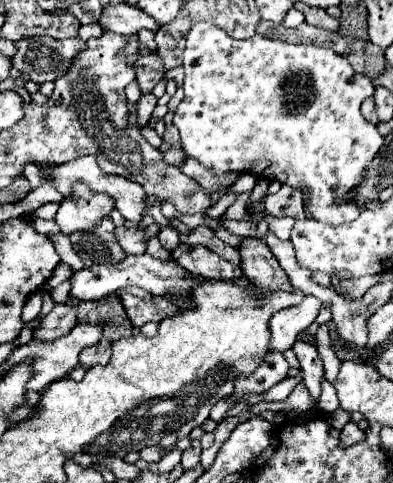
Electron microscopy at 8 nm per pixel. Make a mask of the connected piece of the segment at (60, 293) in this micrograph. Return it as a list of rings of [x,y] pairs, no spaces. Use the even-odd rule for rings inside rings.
[[[65,280],[61,286],[53,288],[53,290],[51,290],[51,300],[53,300],[53,304],[61,304],[61,302],[65,302],[67,296],[69,296],[69,288],[71,288],[69,280]]]

